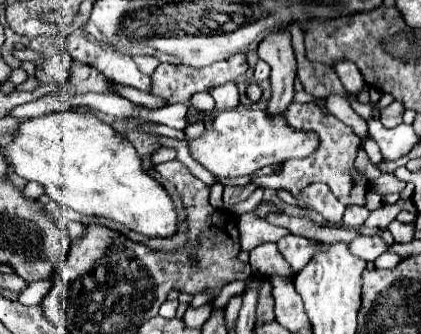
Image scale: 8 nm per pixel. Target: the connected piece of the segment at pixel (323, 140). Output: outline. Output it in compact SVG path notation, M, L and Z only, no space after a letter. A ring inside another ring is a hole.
M292 103L286 111L286 121L290 123L290 127L298 129L298 131L314 131L318 135L318 151L314 151L314 155L308 155L306 159L290 159L282 165L282 171L274 177L256 177L252 183L260 185L260 187L272 187L272 189L286 189L292 193L292 197L298 197L298 193L306 187L312 185L316 181L326 183L332 193L336 195L336 199L342 205L366 205L366 193L370 191L370 181L368 177L358 171L354 167L354 159L360 147L360 137L348 127L344 125L340 119L336 119L334 115L324 115L320 111L320 105L316 103L308 103L308 105L300 105L300 103Z

